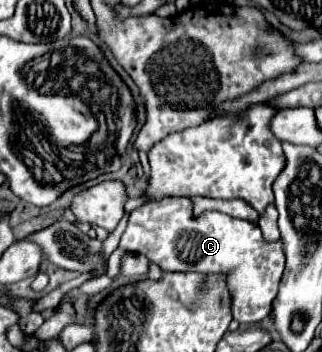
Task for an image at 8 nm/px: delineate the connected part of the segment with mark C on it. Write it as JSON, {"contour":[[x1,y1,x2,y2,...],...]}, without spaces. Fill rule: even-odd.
{"contour":[[183,197,163,199,161,203,147,203,135,209,129,215,119,247,149,257,167,273,223,273,231,293,231,313,240,324,256,323,270,315,285,269,281,241,267,243,255,223,219,211,205,211,193,217,193,203]]}

